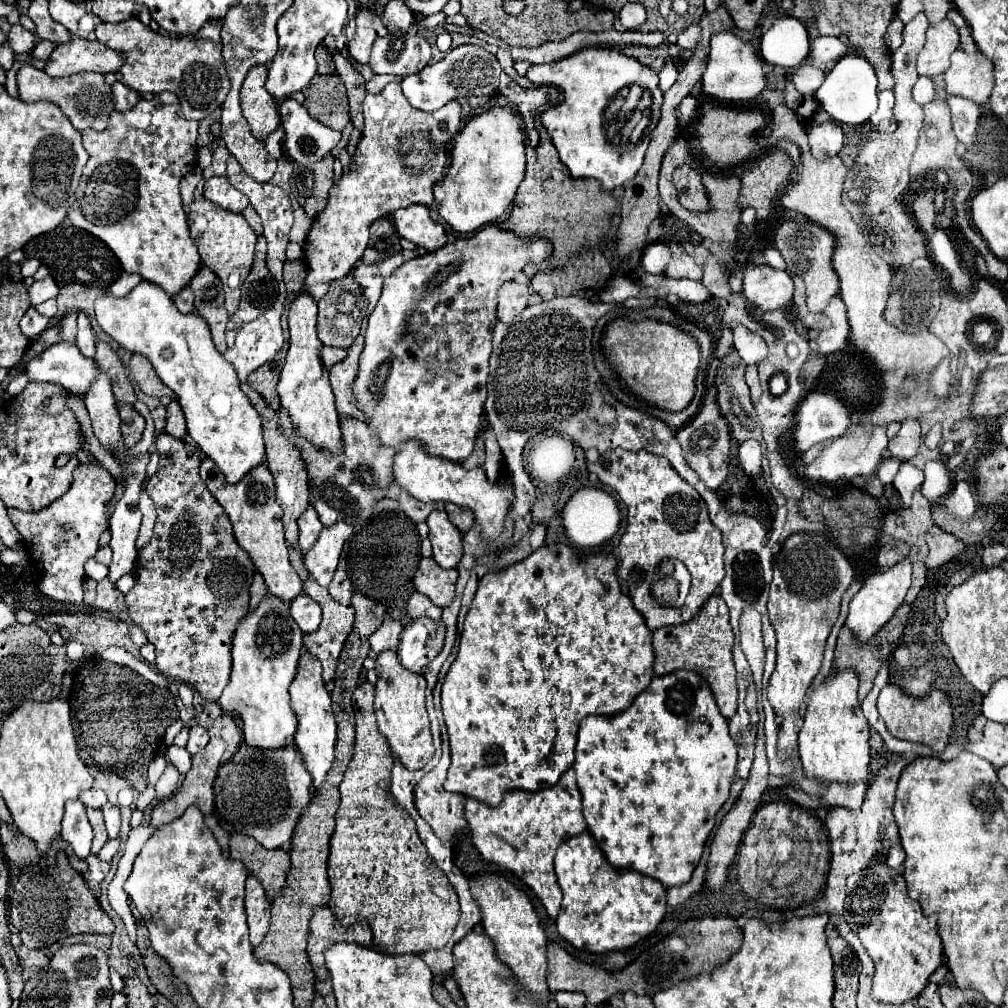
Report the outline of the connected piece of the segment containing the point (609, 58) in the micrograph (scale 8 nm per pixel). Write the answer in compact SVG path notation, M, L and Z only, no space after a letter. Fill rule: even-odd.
M585 48L563 60L541 64L541 66L531 66L527 72L527 78L537 86L553 84L561 88L565 94L563 104L553 106L541 114L541 124L547 128L559 152L561 162L569 168L573 178L595 178L601 182L603 190L613 190L639 172L645 150L651 140L651 132L655 130L659 116L661 116L661 98L663 98L663 92L657 86L657 74L649 66L643 66L639 60L625 56L619 50ZM631 84L639 84L651 92L655 120L647 126L647 131L639 144L626 150L619 150L609 144L605 138L603 112L607 108L607 102L613 98L613 94L617 94L621 88L631 86Z

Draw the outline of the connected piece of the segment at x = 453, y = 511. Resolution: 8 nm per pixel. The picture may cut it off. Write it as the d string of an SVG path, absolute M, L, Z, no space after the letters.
M445 504L445 510L447 510L447 514L449 514L449 520L451 520L461 532L467 532L467 530L473 526L473 514L471 514L471 510L461 508L461 506L453 506L453 504Z

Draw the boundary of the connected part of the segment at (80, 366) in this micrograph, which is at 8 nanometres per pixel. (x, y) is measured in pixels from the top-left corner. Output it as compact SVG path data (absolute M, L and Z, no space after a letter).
M53 344L27 364L29 382L53 382L71 394L85 396L99 374L95 360L83 356L77 346Z

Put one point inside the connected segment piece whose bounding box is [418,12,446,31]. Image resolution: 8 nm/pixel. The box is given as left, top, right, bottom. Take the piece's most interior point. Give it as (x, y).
(434, 20)

